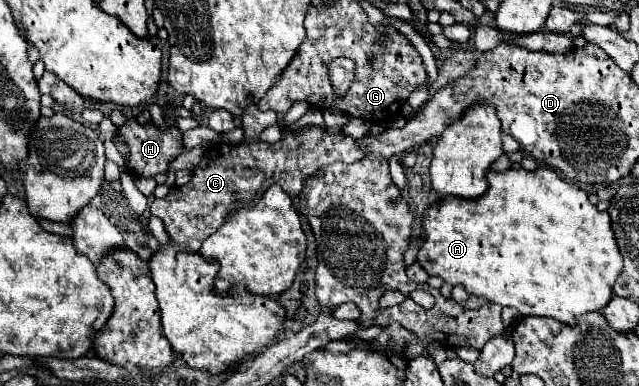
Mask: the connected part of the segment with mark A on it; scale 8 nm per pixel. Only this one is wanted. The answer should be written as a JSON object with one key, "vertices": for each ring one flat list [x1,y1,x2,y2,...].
{"vertices":[[540,166,534,172,524,170,524,168,508,168,504,172,488,170,486,178,488,178,488,190,482,196,472,198,472,200,448,196,444,200,440,198,438,202,434,202,434,204,430,204,426,208,426,212,422,214,422,234,424,234,424,238,422,238,422,244,420,244,420,250,418,250,420,266,430,276,440,276,440,278,444,278,444,282,448,282,452,286,462,284,470,294,482,296,482,298,486,298,486,300,490,300,494,304,500,304,500,306,512,306,522,316,548,316,548,318,560,320,560,322,564,322,568,326,574,326,574,320,576,320,578,314,592,312,592,310,600,312,610,302,612,284,616,282,616,278,622,272,622,256,618,252,618,246,616,246,616,240,614,240,614,232,610,228,608,212,600,212,594,204,590,204,586,190,578,188,576,184,570,184,570,182,562,180,550,166]]}

